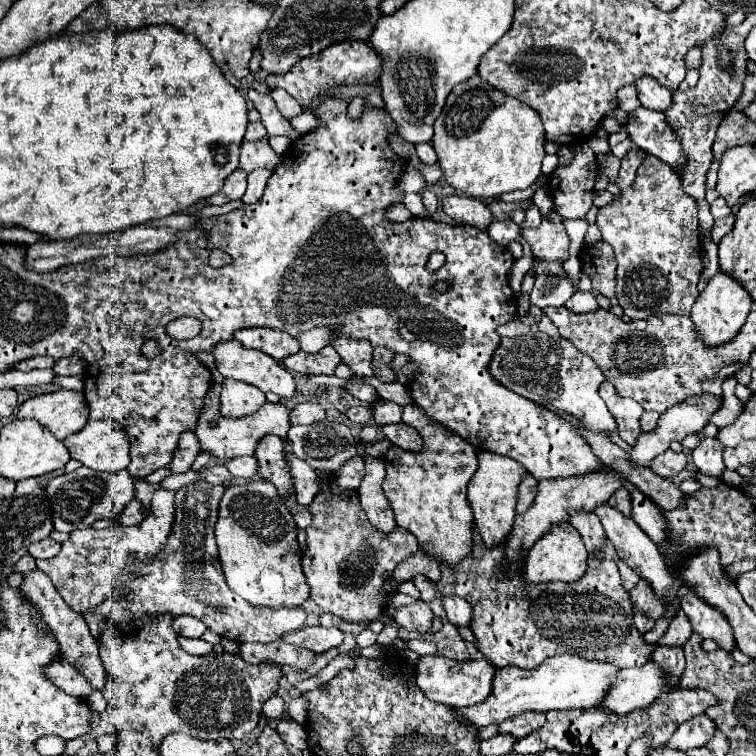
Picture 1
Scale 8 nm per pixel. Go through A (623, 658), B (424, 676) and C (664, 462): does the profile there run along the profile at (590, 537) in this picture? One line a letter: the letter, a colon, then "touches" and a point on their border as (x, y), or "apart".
A: touches (601, 549)
B: apart
C: apart

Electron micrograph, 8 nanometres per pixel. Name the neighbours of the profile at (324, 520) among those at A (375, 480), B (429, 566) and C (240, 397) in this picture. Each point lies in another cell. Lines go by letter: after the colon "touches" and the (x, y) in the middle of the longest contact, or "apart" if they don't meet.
A: touches (368, 520)
B: touches (396, 569)
C: apart

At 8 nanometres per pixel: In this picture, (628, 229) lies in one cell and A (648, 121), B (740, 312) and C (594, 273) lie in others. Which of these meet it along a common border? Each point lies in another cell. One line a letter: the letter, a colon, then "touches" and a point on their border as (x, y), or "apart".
A: touches (663, 162)
B: touches (693, 304)
C: touches (616, 263)

